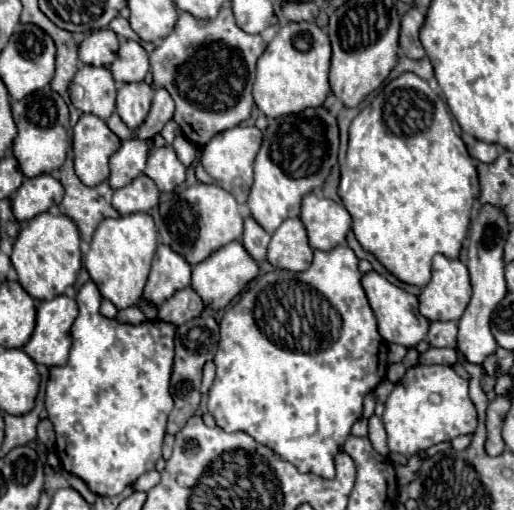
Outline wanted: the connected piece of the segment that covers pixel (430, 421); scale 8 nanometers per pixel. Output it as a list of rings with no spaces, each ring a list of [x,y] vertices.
[[[416,365],[394,385],[386,399],[382,423],[388,433],[392,453],[406,457],[416,455],[430,445],[452,441],[458,435],[476,431],[476,409],[468,397],[468,381],[462,379],[450,365]]]

